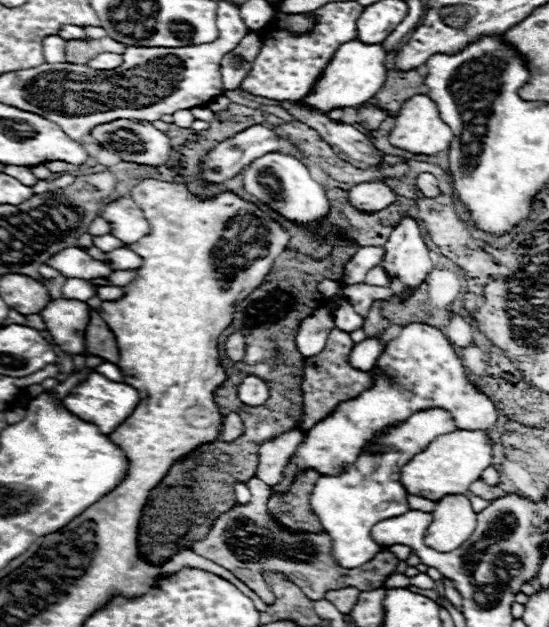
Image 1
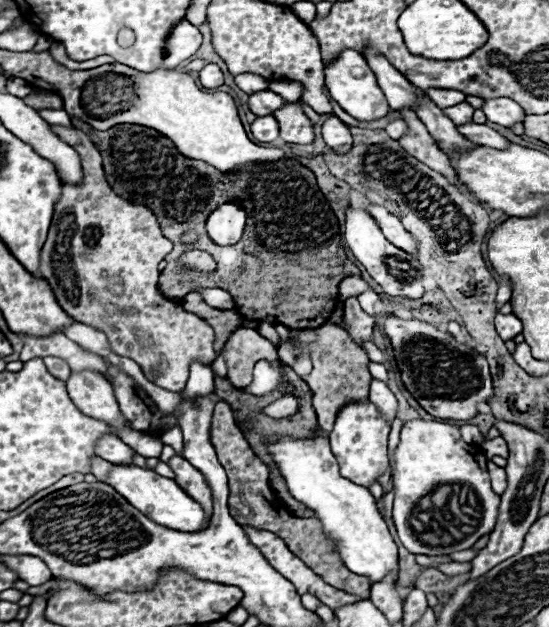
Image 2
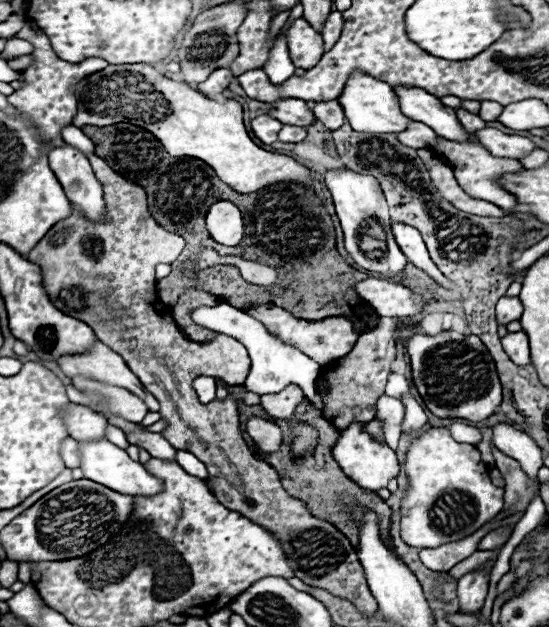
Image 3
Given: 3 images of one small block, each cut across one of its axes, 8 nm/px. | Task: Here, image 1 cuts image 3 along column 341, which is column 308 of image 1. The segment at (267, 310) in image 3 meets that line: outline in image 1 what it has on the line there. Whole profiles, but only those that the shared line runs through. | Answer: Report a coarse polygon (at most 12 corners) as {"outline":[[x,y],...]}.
{"outline":[[328,308],[302,320],[296,334],[300,354],[322,352],[334,320]]}

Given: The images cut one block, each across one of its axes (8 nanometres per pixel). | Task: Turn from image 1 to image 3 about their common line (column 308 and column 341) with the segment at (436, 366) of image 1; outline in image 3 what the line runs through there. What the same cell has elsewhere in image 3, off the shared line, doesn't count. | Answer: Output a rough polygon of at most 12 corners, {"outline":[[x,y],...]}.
{"outline":[[340,430],[332,456],[348,478],[372,492],[396,478],[394,450],[366,432]]}

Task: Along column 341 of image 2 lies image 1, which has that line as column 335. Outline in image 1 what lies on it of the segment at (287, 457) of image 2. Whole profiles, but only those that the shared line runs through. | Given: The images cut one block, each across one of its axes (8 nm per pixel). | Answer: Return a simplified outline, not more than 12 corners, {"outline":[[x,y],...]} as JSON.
{"outline":[[444,408],[388,426],[320,476],[310,504],[340,566],[382,550],[372,526],[410,510],[398,470],[456,428]]}

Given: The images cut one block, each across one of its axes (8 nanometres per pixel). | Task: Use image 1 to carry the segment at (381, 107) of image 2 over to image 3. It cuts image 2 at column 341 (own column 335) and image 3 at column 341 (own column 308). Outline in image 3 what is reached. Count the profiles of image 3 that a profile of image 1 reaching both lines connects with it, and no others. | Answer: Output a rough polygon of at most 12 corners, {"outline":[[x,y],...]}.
{"outline":[[354,70],[338,96],[356,132],[394,134],[410,120],[392,86]]}

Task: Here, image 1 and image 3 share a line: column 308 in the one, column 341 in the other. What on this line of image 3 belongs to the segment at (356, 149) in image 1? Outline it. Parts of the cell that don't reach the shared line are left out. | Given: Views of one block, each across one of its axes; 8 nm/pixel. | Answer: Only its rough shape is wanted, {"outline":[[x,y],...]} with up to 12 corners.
{"outline":[[336,100],[318,102],[314,116],[338,130],[346,118]]}

